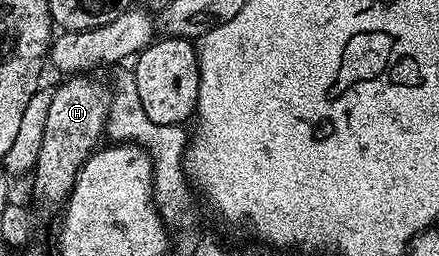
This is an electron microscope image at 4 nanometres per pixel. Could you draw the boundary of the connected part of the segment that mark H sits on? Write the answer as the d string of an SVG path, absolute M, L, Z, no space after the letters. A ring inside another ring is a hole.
M69 76L64 81L53 91L39 156L31 171L33 194L45 206L60 207L68 199L83 164L106 133L106 118L112 108L114 91L97 76Z

